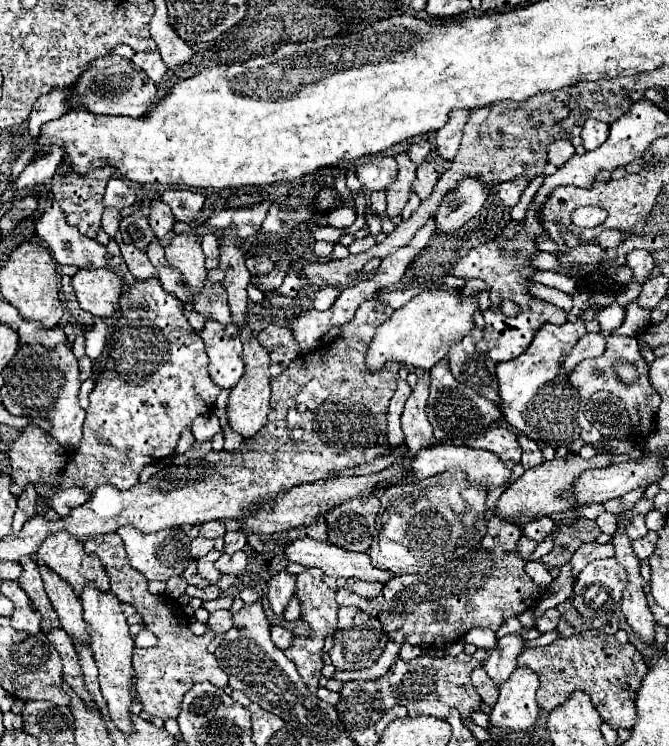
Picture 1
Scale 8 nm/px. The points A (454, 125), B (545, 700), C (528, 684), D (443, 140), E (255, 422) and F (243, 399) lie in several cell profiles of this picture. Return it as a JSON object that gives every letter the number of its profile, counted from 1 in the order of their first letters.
{"A":1,"B":2,"C":3,"D":1,"E":4,"F":4}

